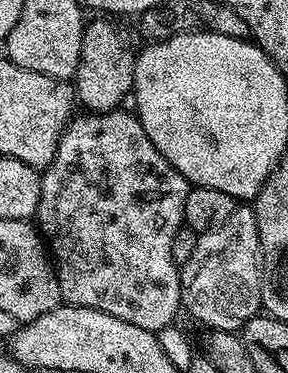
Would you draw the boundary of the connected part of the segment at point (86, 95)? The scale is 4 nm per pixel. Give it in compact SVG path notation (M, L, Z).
M95 17L83 28L81 37L81 61L73 80L76 100L83 103L88 112L113 111L123 98L132 94L135 86L136 48L131 48L127 35L118 27L118 22L107 17Z

